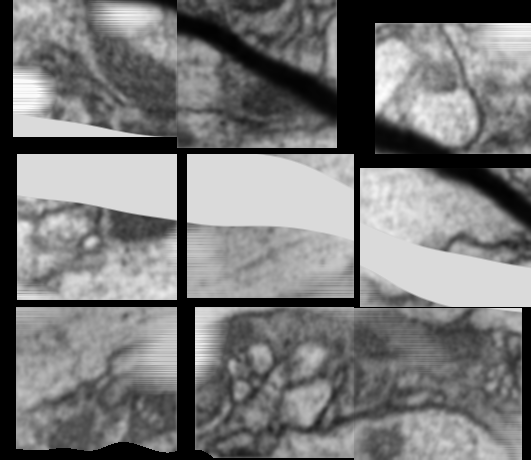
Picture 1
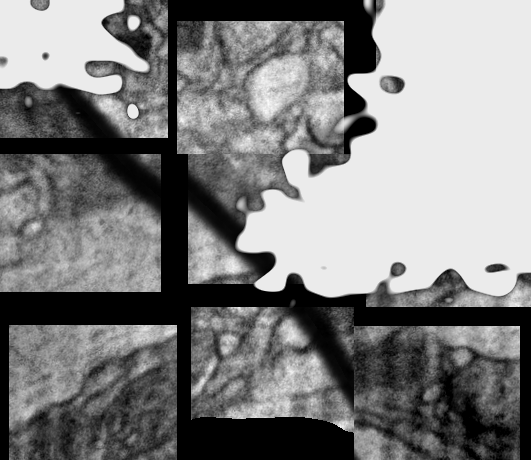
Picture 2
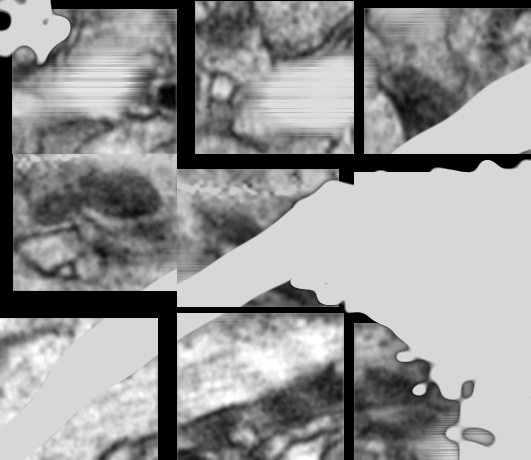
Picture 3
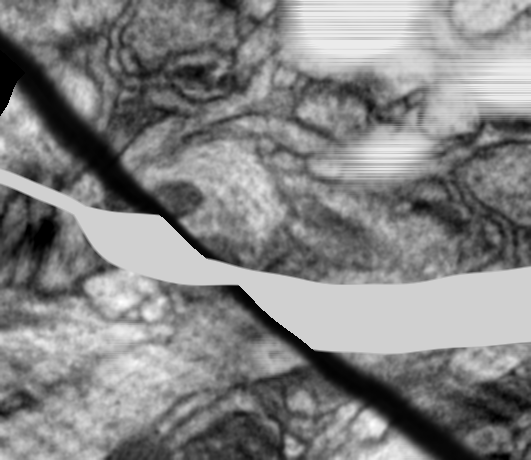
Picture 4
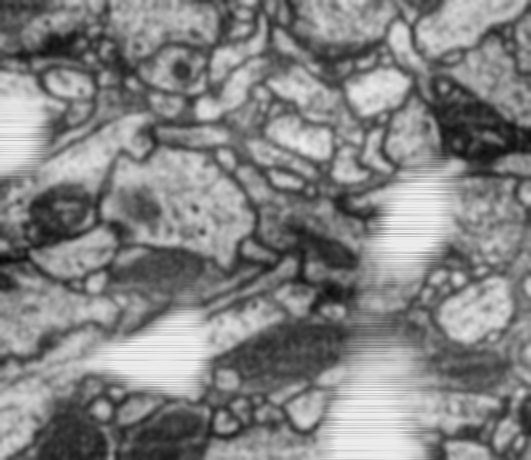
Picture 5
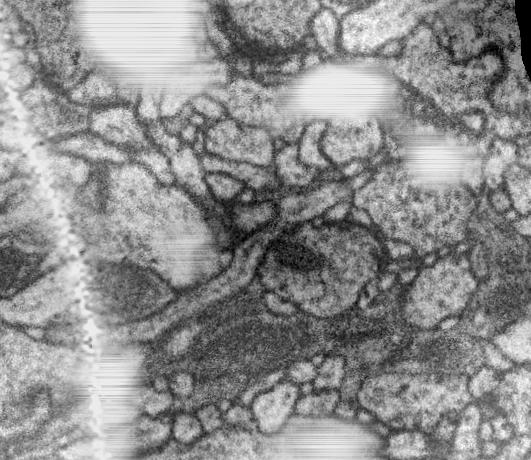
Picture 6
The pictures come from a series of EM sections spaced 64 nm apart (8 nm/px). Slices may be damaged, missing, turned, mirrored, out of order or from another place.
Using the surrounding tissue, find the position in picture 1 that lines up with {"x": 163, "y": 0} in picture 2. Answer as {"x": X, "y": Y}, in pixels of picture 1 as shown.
{"x": 242, "y": 4}

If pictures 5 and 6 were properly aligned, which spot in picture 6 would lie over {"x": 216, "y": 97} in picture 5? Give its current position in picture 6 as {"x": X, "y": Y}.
{"x": 151, "y": 108}

